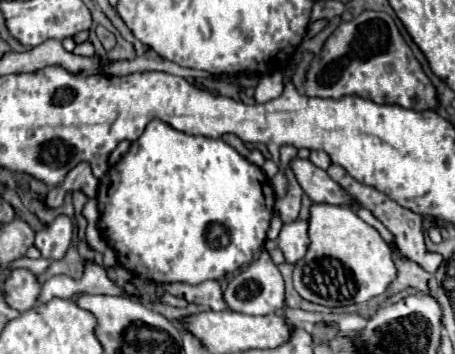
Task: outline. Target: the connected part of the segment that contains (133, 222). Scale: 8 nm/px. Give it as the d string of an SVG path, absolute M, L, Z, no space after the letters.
M152 120L144 134L130 146L128 154L100 180L98 228L116 250L118 262L138 278L162 284L200 284L236 274L254 260L266 242L274 200L274 188L262 168L248 162L224 140L190 136L160 120Z

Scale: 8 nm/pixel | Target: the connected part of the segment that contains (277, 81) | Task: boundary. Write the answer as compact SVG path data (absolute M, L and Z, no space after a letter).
M272 72L272 74L266 74L262 76L260 84L256 86L256 94L254 94L254 100L258 104L264 104L272 98L278 98L284 90L284 84L282 84L282 74L280 72Z

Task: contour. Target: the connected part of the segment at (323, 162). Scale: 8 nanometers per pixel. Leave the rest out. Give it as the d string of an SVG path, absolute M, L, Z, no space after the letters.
M313 150L310 152L309 160L317 167L327 170L331 164L329 156L324 151Z

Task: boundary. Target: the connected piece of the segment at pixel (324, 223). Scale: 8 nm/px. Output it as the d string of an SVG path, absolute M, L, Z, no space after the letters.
M312 204L308 236L308 252L294 266L294 288L308 302L330 308L362 304L384 294L398 276L390 246L350 208Z

